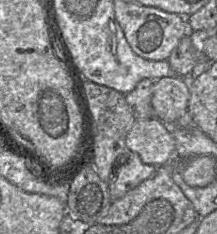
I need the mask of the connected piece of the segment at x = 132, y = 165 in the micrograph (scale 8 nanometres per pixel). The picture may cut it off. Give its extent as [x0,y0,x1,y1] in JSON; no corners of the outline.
[109,153,159,200]

